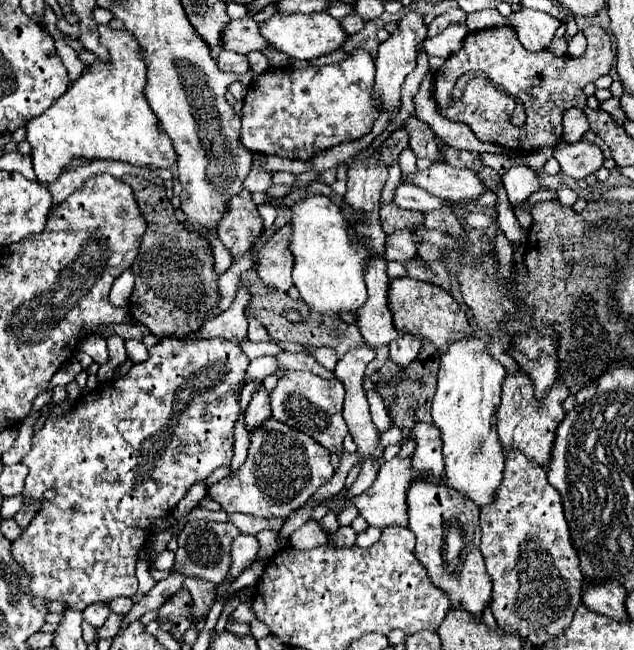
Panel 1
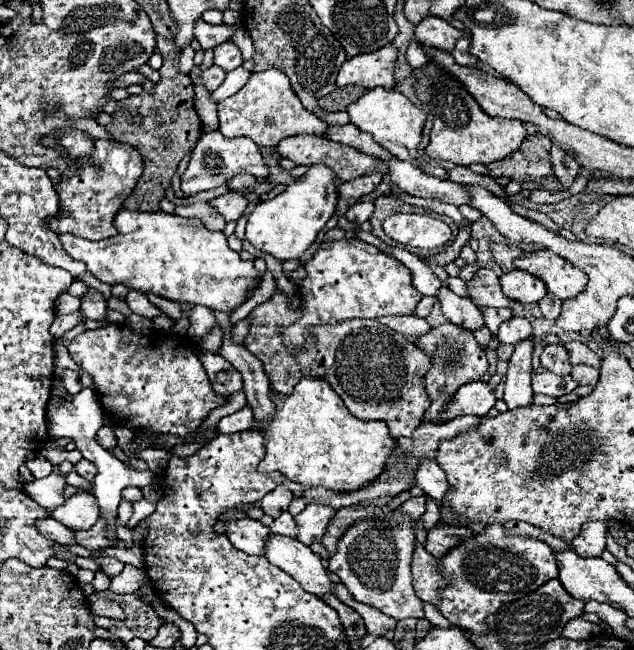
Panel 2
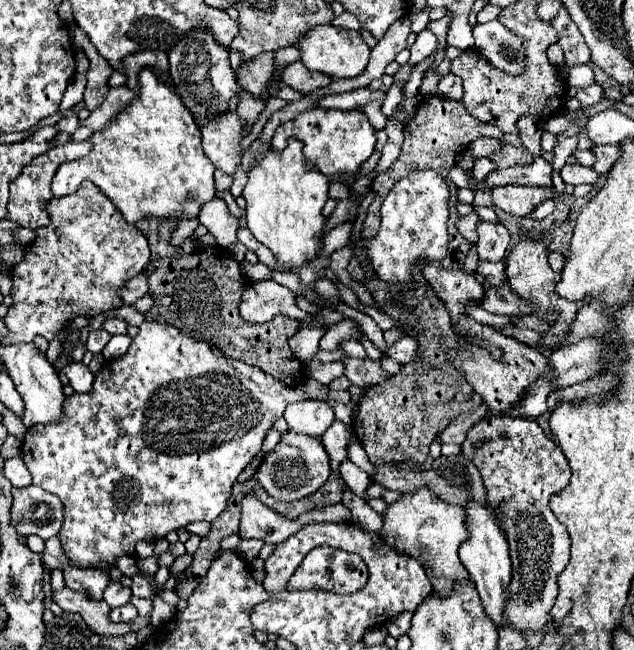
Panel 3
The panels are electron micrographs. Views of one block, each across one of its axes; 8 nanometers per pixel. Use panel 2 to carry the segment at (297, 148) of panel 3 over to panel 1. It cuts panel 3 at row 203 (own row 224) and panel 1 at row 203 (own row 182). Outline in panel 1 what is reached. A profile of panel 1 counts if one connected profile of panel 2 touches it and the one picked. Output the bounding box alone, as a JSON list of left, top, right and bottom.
[288,194,368,316]

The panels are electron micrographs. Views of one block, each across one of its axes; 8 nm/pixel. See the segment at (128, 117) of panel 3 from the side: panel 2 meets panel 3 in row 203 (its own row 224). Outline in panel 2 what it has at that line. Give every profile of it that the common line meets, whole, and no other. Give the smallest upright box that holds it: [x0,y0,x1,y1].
[58,208,258,312]

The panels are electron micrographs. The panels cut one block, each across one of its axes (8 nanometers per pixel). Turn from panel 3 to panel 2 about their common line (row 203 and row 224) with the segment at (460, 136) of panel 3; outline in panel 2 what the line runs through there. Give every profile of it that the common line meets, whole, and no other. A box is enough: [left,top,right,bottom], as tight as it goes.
[370,196,420,244]

